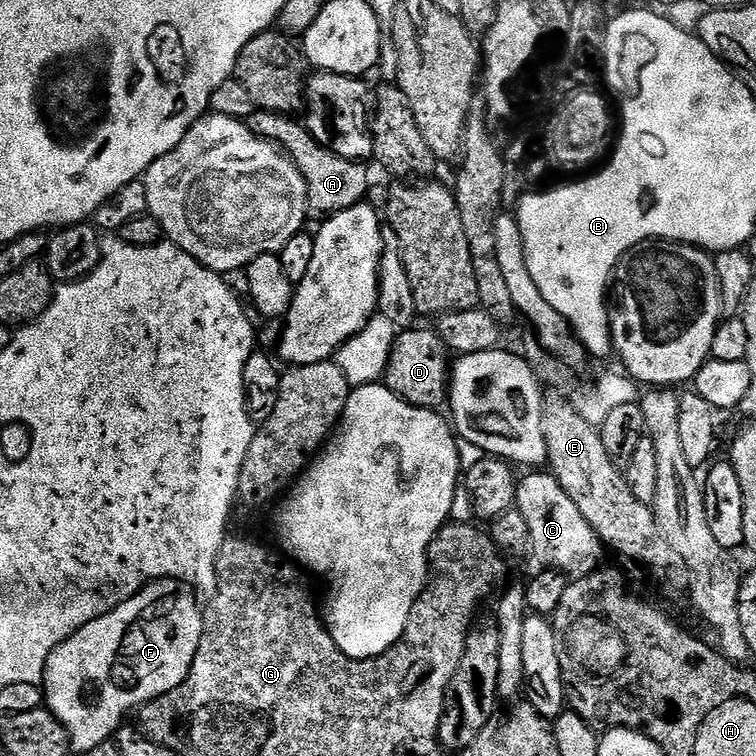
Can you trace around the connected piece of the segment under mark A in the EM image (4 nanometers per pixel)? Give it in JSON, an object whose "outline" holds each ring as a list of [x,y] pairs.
{"outline":[[[257,108],[246,121],[248,129],[271,144],[279,146],[296,164],[296,169],[308,187],[308,215],[316,222],[361,203],[368,192],[368,172],[359,160],[347,160],[319,144],[303,123],[300,124],[287,112],[271,112]]]}

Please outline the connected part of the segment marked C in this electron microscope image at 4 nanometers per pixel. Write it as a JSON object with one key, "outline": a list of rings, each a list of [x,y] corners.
{"outline":[[[532,470],[529,476],[521,475],[518,488],[522,493],[522,511],[526,526],[530,530],[527,551],[544,570],[569,570],[579,564],[588,564],[602,549],[602,541],[597,532],[582,518],[582,510],[570,502],[570,494],[548,470]]]}

